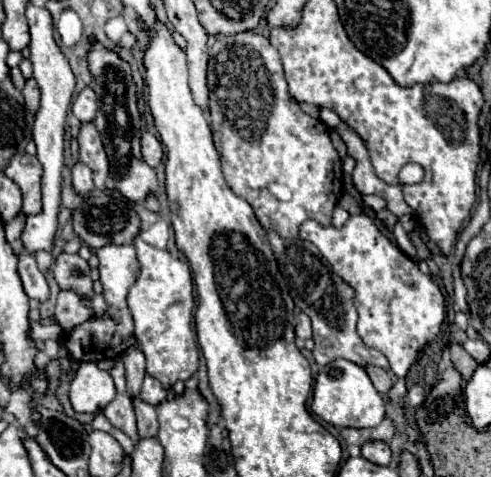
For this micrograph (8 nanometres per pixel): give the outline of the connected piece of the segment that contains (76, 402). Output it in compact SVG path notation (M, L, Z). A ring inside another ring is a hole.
M80 363L76 379L70 385L70 403L76 413L96 413L104 409L114 399L114 395L116 395L116 389L108 371L98 369L96 363Z

